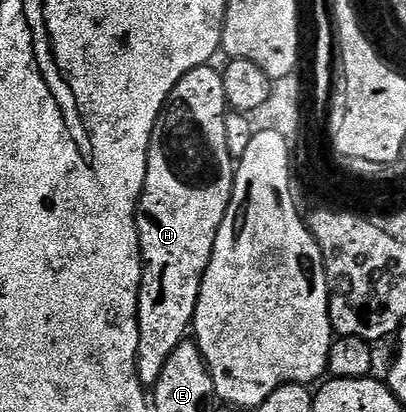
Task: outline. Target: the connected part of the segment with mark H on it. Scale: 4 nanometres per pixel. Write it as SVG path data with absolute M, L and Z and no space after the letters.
M212 65L194 66L175 83L165 107L161 109L159 129L149 148L149 167L145 188L141 191L137 219L137 235L141 238L141 293L137 296L137 322L139 323L139 352L137 375L146 388L156 386L171 352L186 341L197 314L197 301L201 295L201 282L209 267L215 248L215 236L227 216L233 195L235 154L230 147L228 128L225 127L227 101L222 71Z

